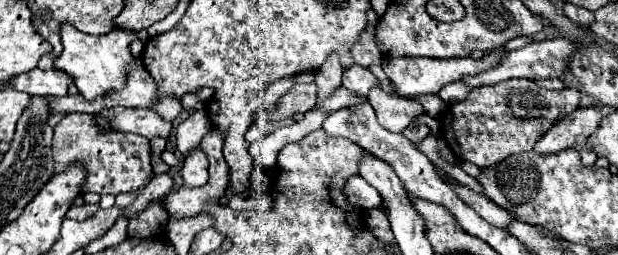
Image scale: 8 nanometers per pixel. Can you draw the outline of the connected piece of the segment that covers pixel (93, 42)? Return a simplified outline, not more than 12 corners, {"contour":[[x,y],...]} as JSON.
{"contour":[[61,25],[53,67],[73,75],[85,99],[121,89],[133,39],[115,29],[87,35]]}

